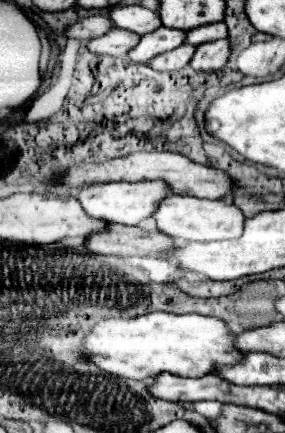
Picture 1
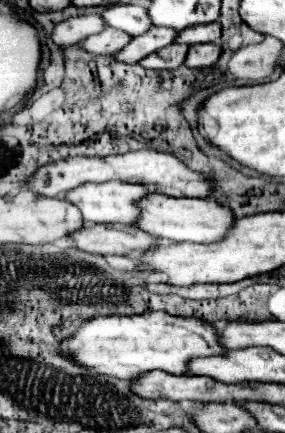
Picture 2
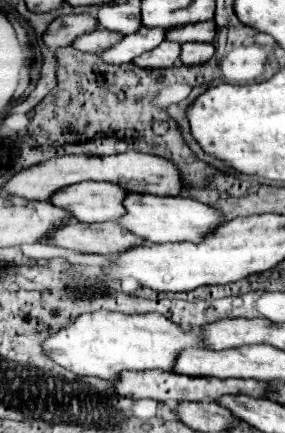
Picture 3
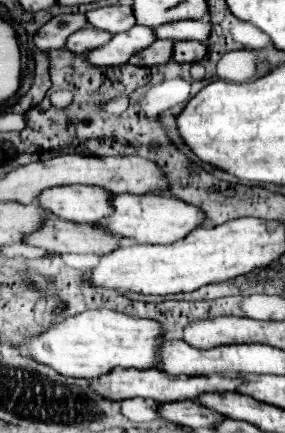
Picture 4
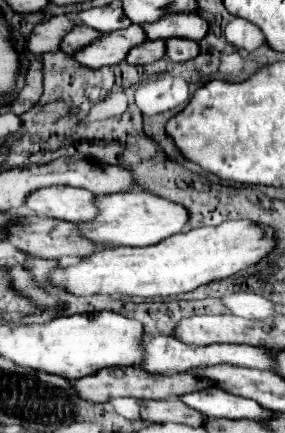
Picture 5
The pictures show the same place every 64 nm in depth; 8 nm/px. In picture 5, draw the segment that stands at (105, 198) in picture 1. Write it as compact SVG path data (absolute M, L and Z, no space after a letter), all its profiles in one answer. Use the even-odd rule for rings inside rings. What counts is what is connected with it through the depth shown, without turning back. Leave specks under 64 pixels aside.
M46 186L46 188L38 188L36 192L32 192L30 196L26 196L26 206L36 212L38 216L52 216L64 222L86 222L92 220L96 216L96 208L92 204L94 194L84 190L84 188L72 188L72 186Z

